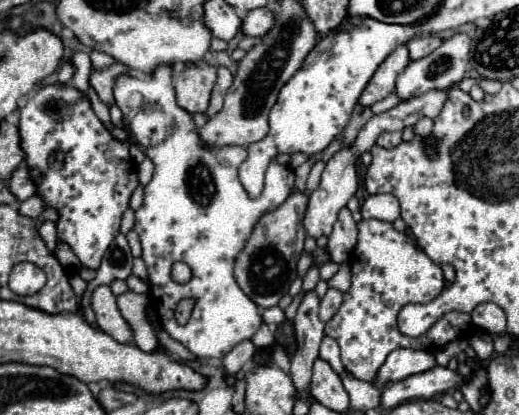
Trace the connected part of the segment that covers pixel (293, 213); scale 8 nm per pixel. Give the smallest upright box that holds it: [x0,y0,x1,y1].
[235,192,307,310]

